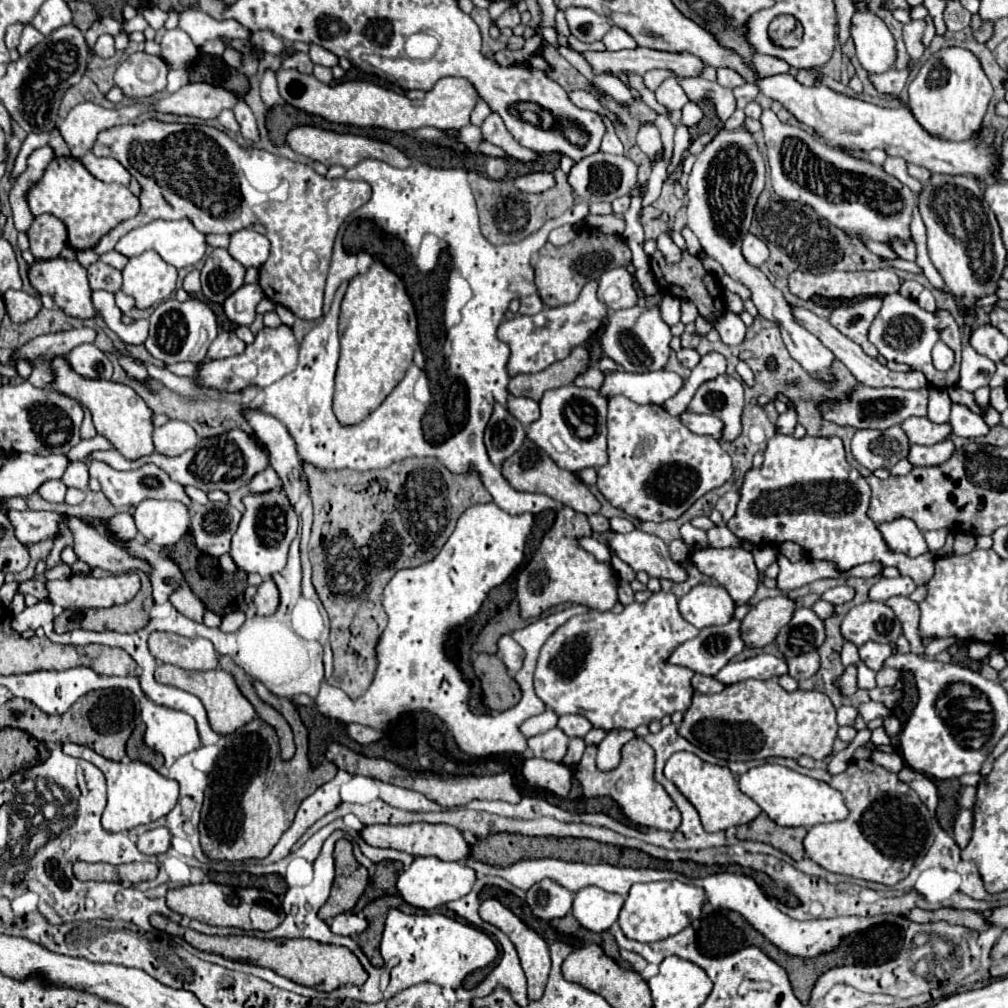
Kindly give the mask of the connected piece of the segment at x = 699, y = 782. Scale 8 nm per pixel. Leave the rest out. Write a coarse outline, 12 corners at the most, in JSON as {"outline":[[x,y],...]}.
{"outline":[[673,753],[663,773],[705,831],[751,823],[761,807],[727,767]]}

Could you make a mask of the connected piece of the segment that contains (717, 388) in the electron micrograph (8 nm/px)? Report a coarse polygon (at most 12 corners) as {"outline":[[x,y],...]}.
{"outline":[[723,373],[689,407],[725,423],[723,443],[741,433],[743,385]]}

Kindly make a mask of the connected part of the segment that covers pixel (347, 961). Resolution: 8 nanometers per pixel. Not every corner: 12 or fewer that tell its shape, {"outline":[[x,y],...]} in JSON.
{"outline":[[161,923],[199,951],[267,967],[299,985],[363,985],[347,947],[311,939],[217,937]]}

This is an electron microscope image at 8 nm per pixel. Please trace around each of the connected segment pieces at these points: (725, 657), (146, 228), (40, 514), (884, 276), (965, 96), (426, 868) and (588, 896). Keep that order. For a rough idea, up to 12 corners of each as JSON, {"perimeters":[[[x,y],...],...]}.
{"perimeters":[[[739,621],[705,627],[667,663],[715,675],[745,649]],[[157,219],[115,245],[125,257],[155,251],[177,269],[207,249],[189,219]],[[7,511],[21,543],[59,537],[67,515],[57,511]],[[893,269],[795,271],[789,291],[809,300],[883,297],[899,291]],[[961,47],[933,53],[909,109],[933,137],[981,131],[993,87]],[[415,857],[397,879],[409,905],[435,909],[465,897],[475,871]],[[599,887],[575,893],[573,917],[589,931],[607,931],[623,897]]]}

